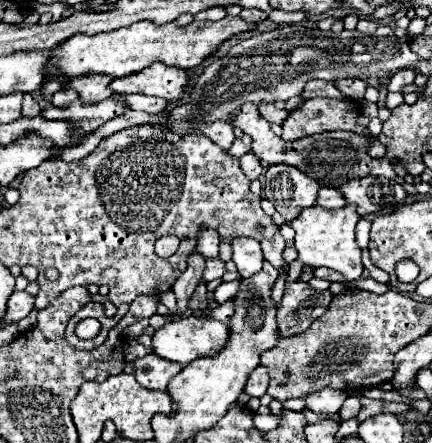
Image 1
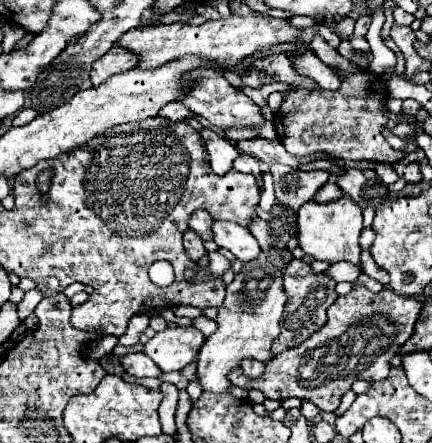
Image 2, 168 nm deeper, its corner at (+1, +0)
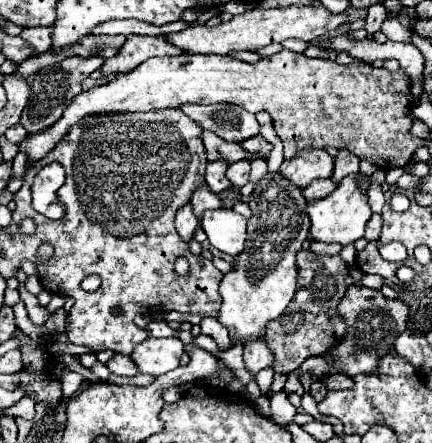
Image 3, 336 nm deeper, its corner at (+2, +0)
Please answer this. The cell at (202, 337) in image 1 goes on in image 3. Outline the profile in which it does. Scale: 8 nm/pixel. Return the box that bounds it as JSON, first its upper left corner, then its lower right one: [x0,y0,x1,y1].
[130,337,184,377]

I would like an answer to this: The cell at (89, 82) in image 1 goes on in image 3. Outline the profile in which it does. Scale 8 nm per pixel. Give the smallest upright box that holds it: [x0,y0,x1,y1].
[100,35,180,79]

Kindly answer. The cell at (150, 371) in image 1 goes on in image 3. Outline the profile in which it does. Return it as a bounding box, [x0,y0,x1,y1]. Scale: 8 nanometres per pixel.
[108,355,138,377]

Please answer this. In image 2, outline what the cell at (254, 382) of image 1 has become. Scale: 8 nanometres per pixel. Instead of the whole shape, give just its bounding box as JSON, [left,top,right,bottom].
[241,359,265,377]

